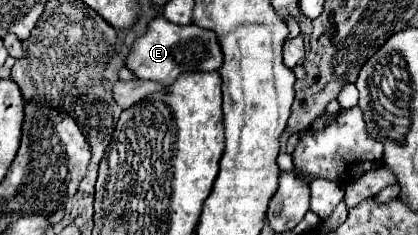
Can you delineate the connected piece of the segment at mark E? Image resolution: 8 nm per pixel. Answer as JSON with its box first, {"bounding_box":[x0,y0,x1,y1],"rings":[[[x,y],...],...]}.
{"bounding_box":[126,16,222,86],"rings":[[[156,16],[148,30],[136,38],[132,50],[126,56],[126,68],[140,80],[152,80],[162,86],[170,86],[182,72],[212,72],[220,70],[222,50],[212,30],[198,28],[194,24],[176,26],[162,16]]]}

